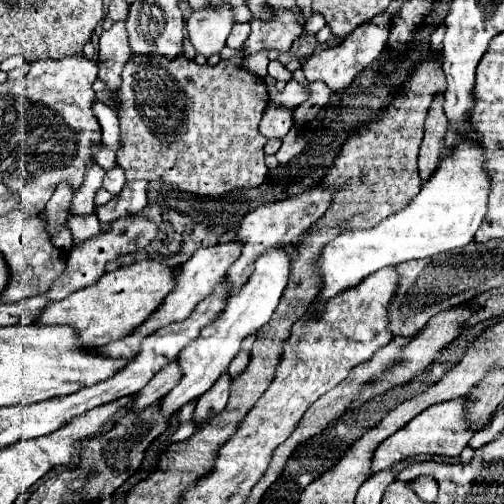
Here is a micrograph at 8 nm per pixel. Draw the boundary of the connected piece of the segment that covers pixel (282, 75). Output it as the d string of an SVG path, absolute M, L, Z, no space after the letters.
M271 60L271 62L269 62L269 74L271 74L275 80L285 80L285 82L289 82L291 76L293 76L279 60Z

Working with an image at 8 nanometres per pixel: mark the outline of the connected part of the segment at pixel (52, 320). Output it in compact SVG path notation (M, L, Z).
M143 260L131 266L121 266L117 270L105 272L95 284L59 300L49 302L47 308L39 312L35 324L49 326L61 324L71 326L81 344L101 348L113 340L127 336L137 328L149 314L163 302L165 294L173 288L173 270L159 260Z

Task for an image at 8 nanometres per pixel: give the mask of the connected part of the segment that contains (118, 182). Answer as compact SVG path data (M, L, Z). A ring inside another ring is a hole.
M115 164L111 170L105 172L105 178L103 178L103 188L105 190L117 194L117 192L121 192L123 184L125 184L125 174L123 174L123 168L119 164Z

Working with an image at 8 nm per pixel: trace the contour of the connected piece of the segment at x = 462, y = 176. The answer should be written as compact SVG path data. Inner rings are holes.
M465 134L455 152L435 170L421 192L403 210L391 214L375 228L345 232L323 248L319 256L323 300L359 284L385 266L397 266L401 262L429 258L439 252L467 246L487 214L487 194L489 182L487 168L483 168L483 156L479 154L479 146Z

